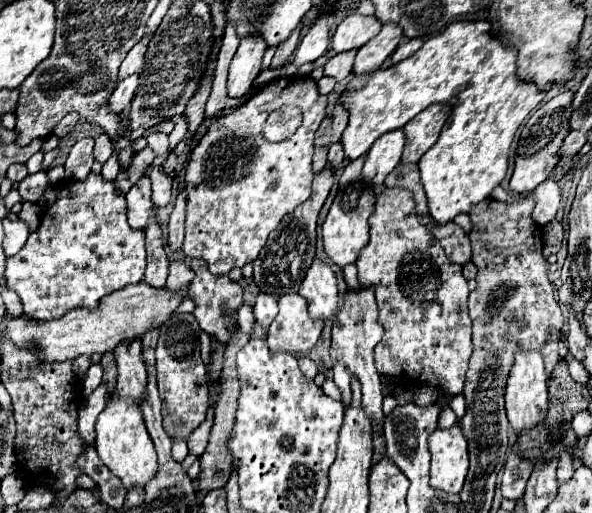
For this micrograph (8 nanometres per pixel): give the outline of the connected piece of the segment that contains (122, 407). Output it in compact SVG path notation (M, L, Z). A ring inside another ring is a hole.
M116 397L106 405L104 413L100 413L96 421L96 451L102 463L110 469L112 475L122 481L126 489L144 487L156 475L156 451L152 439L148 437L144 417L134 401L124 401Z

